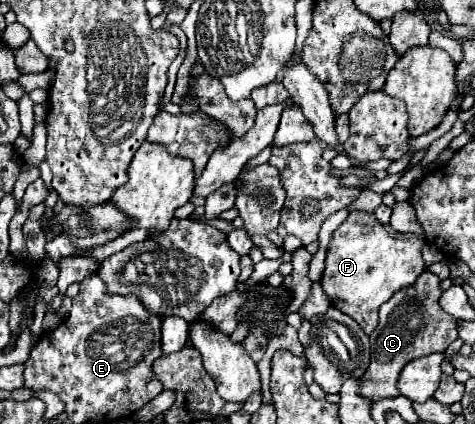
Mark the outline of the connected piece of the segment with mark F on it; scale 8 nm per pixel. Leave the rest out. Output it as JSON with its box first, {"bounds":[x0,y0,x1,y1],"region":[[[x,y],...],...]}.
{"bounds":[321,212,425,334],"region":[[[351,212],[333,232],[327,248],[321,286],[337,310],[357,320],[359,326],[371,334],[379,322],[379,306],[399,288],[413,284],[425,270],[421,246],[423,240],[415,234],[395,232],[389,224],[381,224],[373,214]]]}

